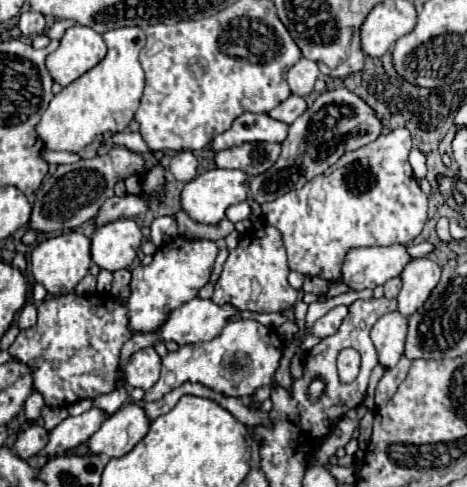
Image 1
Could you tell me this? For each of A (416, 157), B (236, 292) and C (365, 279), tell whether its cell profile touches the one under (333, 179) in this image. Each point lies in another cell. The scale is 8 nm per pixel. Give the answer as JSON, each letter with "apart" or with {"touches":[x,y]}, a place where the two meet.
{"A":{"touches":[411,165]},"B":{"touches":[282,241]},"C":{"touches":[365,246]}}

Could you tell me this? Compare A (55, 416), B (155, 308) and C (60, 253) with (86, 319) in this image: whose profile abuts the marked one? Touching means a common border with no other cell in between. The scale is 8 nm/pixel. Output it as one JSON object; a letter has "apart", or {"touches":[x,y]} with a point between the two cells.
{"A":{"touches":[55,405]},"B":{"touches":[128,318]},"C":{"touches":[61,294]}}

